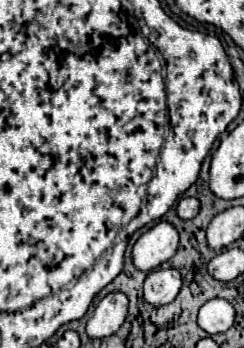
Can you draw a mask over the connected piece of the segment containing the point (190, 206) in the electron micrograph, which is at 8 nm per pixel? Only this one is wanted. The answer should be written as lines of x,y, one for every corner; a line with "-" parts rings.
182,198
182,200
178,202
178,206
176,206
176,212
178,212
178,216
180,216
182,220
194,218
194,216
198,214
198,210
200,210
200,202
198,202
196,198

